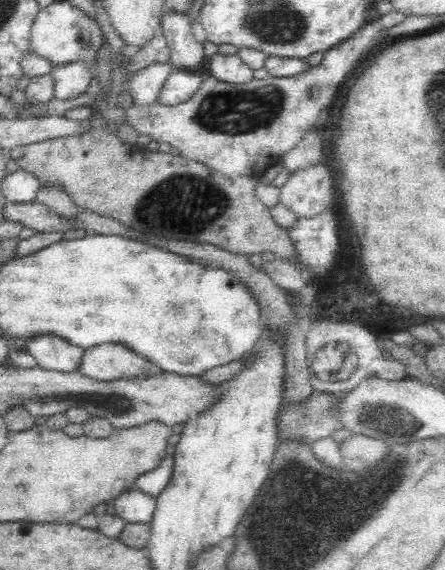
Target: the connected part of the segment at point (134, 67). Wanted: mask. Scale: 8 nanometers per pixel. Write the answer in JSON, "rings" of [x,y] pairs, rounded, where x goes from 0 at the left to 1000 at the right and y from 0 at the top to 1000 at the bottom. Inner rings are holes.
{"rings":[[[362,51],[355,53],[353,61],[339,65],[339,72],[324,79],[321,84],[303,89],[297,82],[279,82],[276,88],[281,95],[297,100],[297,114],[288,121],[301,130],[312,121],[335,118],[344,111],[380,109],[380,82]]]}

